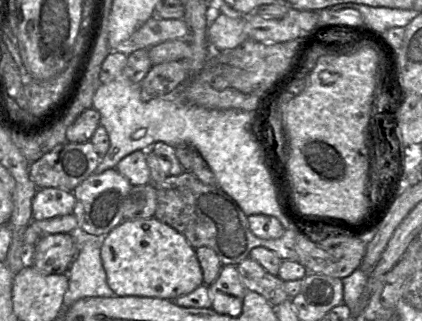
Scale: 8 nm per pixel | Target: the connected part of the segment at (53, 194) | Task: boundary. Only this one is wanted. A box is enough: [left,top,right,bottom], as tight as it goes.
[32,187,75,220]

